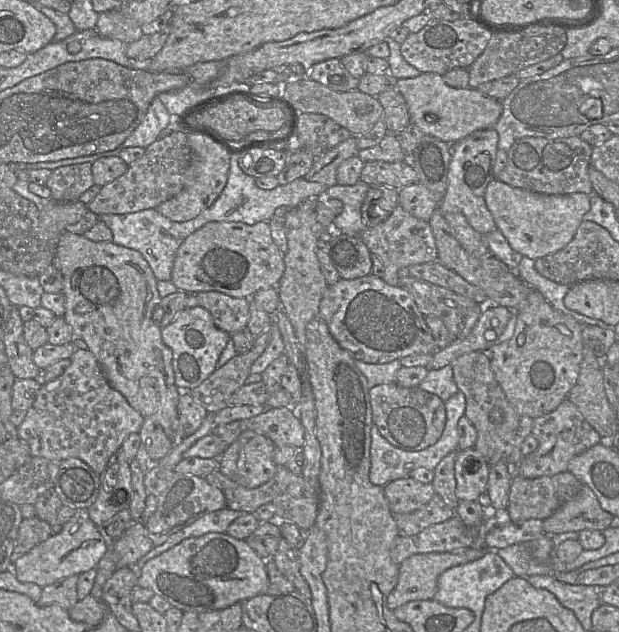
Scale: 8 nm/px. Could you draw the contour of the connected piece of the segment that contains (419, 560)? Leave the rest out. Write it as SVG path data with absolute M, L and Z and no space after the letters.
M473 546L453 552L431 552L414 554L399 565L399 578L396 587L387 597L387 606L392 611L414 600L433 599L438 588L438 578L447 569L482 558L488 551L484 546Z

